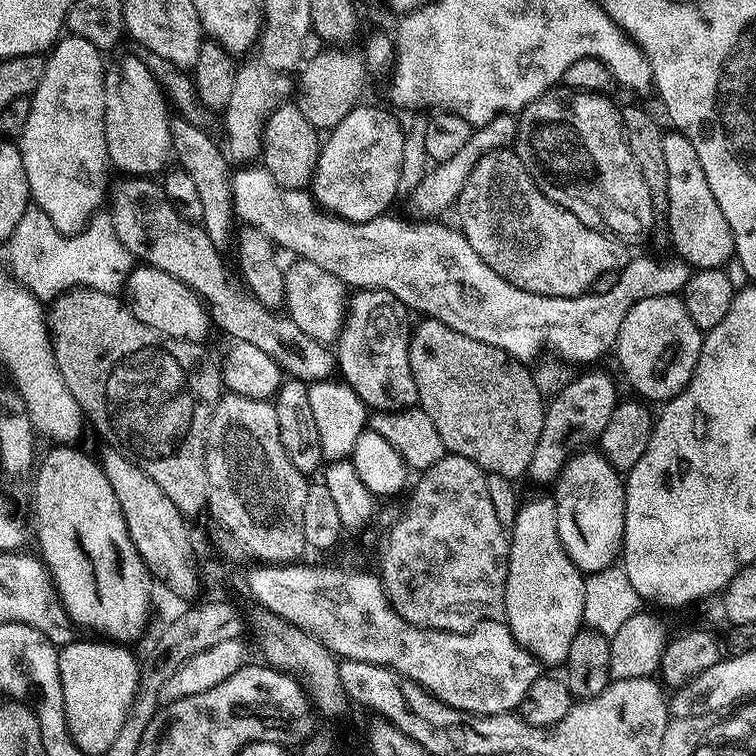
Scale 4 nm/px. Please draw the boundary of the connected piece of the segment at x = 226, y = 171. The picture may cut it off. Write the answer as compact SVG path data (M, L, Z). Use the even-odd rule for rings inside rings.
M181 118L172 120L170 126L172 135L172 151L174 160L179 167L183 168L186 174L190 174L190 179L194 181L194 187L198 189L198 198L202 201L202 227L204 233L214 242L214 246L221 250L234 236L234 213L232 210L232 172L229 157L225 149L220 148L211 140L209 133L198 126L192 126L190 122Z

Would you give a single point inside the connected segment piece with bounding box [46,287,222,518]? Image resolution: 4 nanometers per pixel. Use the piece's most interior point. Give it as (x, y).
(151, 397)

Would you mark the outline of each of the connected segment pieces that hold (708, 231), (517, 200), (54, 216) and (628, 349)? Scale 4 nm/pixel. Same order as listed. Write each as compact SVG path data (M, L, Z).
M675 130L665 131L662 138L662 151L666 161L666 174L668 175L668 232L672 235L672 244L675 255L684 260L693 269L724 268L727 260L733 259L736 243L730 230L730 222L726 222L726 214L718 207L714 193L710 190L710 182L706 182L706 173L702 170L702 162L698 162L698 154L694 146L690 146L690 138L686 138Z
M512 150L488 152L481 157L466 178L460 197L456 199L454 212L460 215L458 227L466 242L474 246L474 254L490 266L506 282L527 292L543 296L582 296L591 289L594 278L607 272L619 273L628 265L630 251L623 239L613 238L609 233L599 232L574 218L570 210L550 202L546 194L534 182L520 157Z
M71 34L61 35L44 60L44 73L30 97L30 118L26 118L26 126L18 137L22 162L26 166L26 182L31 203L45 211L62 233L83 231L88 220L101 211L100 203L103 200L105 203L106 189L110 184L110 161L104 129L106 60L100 56L103 56L101 49L86 42L86 38Z
M679 295L642 298L642 302L630 306L626 318L622 318L614 357L637 397L648 402L667 402L690 382L698 366L704 337L705 333L696 325L694 318L690 318Z

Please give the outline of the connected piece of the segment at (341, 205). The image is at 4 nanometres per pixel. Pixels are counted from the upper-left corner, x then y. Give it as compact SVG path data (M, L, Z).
M361 103L359 106L350 110L346 114L346 118L342 119L340 125L334 128L332 131L327 133L326 139L323 141L322 147L320 149L320 157L316 163L316 172L312 175L312 183L310 185L310 191L319 207L323 211L339 218L342 220L348 220L351 222L363 222L366 220L372 220L376 216L385 215L389 211L388 208L392 204L392 199L397 199L398 193L396 187L398 186L399 171L402 170L402 160L403 160L403 144L405 138L405 129L401 126L390 113L384 108L375 108L372 104Z

